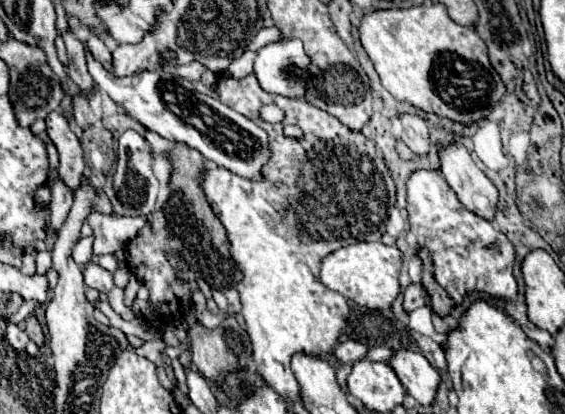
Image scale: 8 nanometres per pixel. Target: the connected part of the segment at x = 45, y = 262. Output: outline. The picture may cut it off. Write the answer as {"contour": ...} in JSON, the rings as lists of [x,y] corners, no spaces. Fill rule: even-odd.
{"contour":[[[43,251],[43,253],[36,255],[35,262],[36,272],[39,273],[39,275],[47,275],[49,269],[53,267],[53,263],[51,263],[51,255],[49,255],[47,251]]]}

